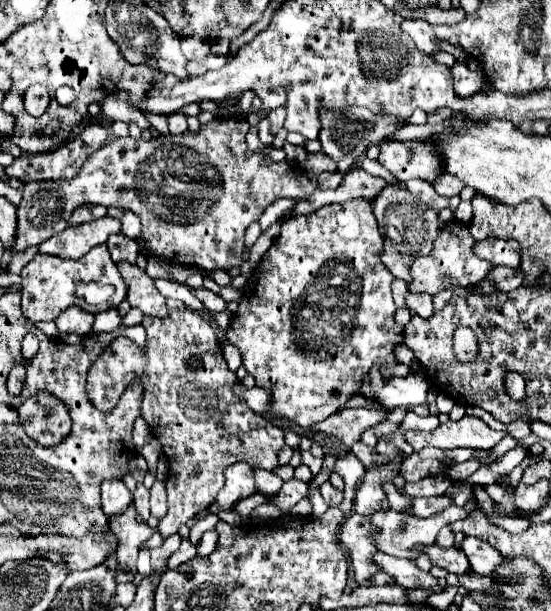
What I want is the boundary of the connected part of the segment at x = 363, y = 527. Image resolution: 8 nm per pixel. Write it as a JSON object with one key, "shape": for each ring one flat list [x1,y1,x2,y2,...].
{"shape":[[352,513,340,529,340,539,344,543,344,549,350,553,356,583,360,587,370,587,372,575,380,571,378,565,374,565,374,553,378,551,370,538,374,531,368,519,358,513]]}

